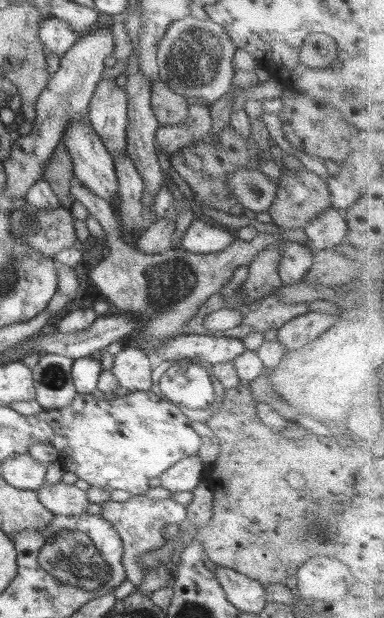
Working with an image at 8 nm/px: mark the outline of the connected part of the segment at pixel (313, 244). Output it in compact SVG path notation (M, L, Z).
M335 204L327 211L323 211L321 215L311 219L303 231L308 239L306 246L314 254L334 245L337 247L346 245L348 237L347 223L337 211Z

